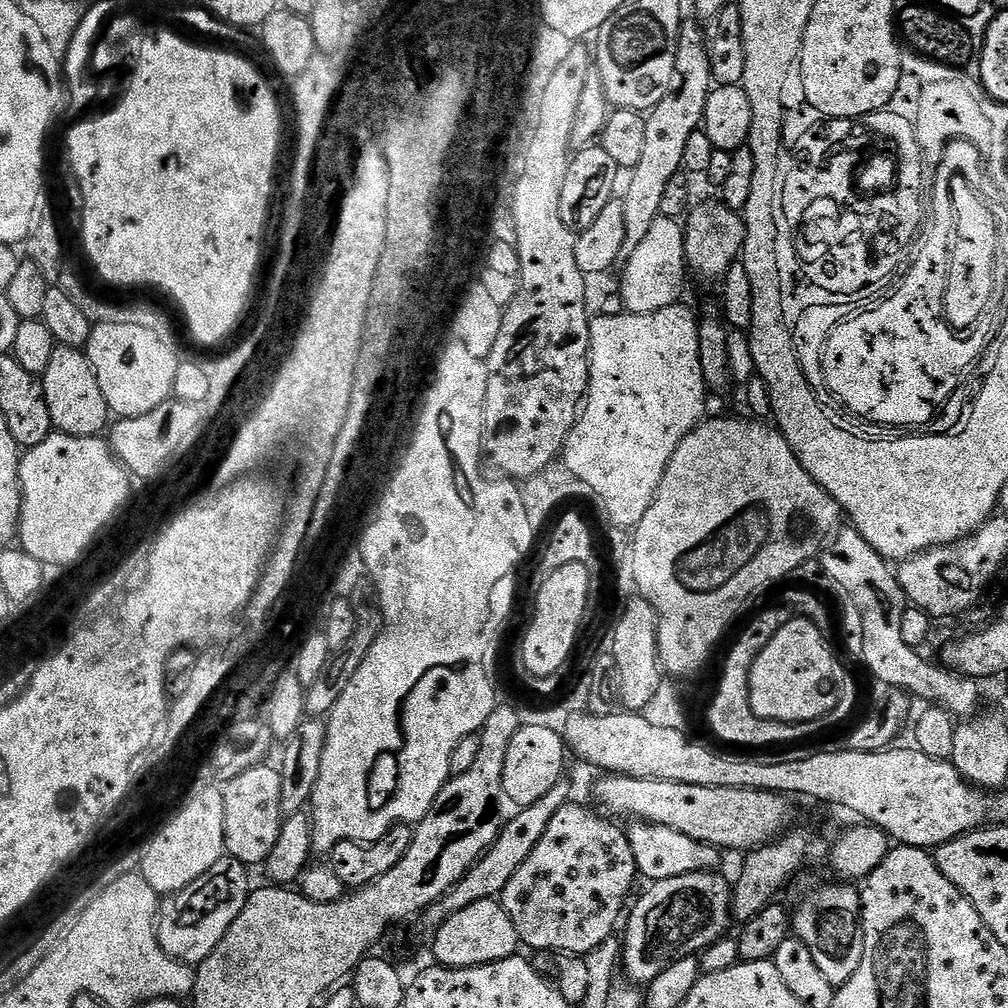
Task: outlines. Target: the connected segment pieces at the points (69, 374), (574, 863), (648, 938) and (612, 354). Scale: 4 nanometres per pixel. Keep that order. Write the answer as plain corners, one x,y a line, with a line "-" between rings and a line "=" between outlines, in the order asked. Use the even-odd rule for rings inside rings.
57,346
42,379
46,406
50,406
50,418
55,431
65,432
68,436
100,436
103,428
105,431
109,427
110,413
106,398
102,398
98,378
81,349
=
569,802
566,806
562,806
562,810
558,810
558,814
554,814
554,818
550,818
550,826
546,826
546,834
542,834
542,839
539,840
538,846
534,846
534,850
530,854
530,858
526,858
526,862
522,862
522,866
518,866
518,874
514,874
514,878
510,878
510,882
506,887
504,887
503,893
502,893
502,903
504,905
504,909
506,910
506,914
510,914
510,918
514,922
514,926
516,927
516,932
520,936
520,943
523,945
523,947
526,949
528,948
536,948
535,951
537,953
541,952
566,952
573,956
579,956
581,958
587,956
588,952
590,950
594,950
598,946
602,946
602,942
606,942
606,938
610,938
614,935
614,933
617,931
616,923
621,923
622,917
625,915
626,912
626,904
624,908
624,899
627,898
628,895
632,892
632,883
635,882
635,880
638,880
638,873
636,870
636,863
634,862
634,850
630,850
630,842
628,841
628,833
625,831
625,829
622,827
619,828
619,823
613,822
611,819
605,818
599,811
593,810
591,812
588,808
583,808
582,805
576,804
577,802
=
715,871
695,872
682,874
678,878
657,880
633,908
631,905
626,916
628,929
625,930
624,936
622,935
622,968
629,980
640,986
647,986
654,978
658,978
658,974
662,974
662,970
666,970
666,966
687,956
696,956
711,944
725,939
727,932
724,931
727,930
728,924
733,923
732,888
729,881
727,884
722,877
716,875
720,874
=
681,302
641,316
627,310
618,317
596,314
588,322
588,395
564,443
562,463
591,487
613,528
632,530
642,522
658,494
662,474
666,474
674,450
706,416
706,385
698,354
700,326
697,313
692,313
686,304

